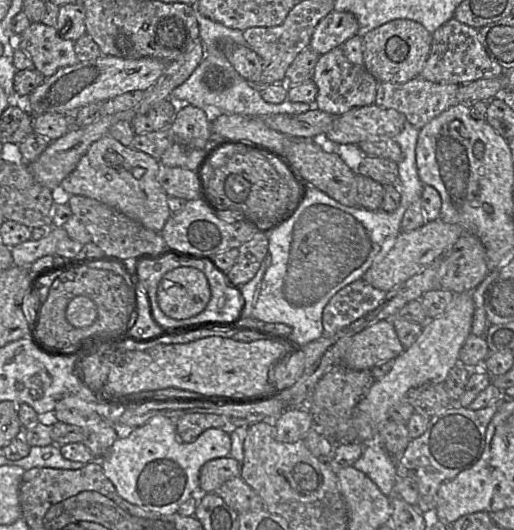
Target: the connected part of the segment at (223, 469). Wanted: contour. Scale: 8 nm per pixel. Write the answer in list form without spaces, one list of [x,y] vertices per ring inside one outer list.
[[[222,457],[207,461],[199,472],[199,486],[206,493],[213,493],[224,482],[240,477],[241,463],[232,457]]]

